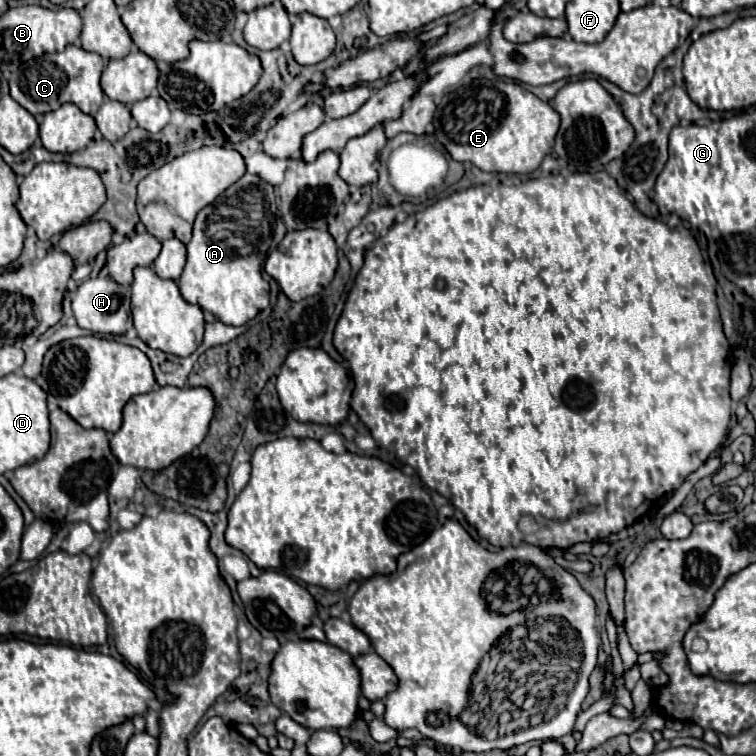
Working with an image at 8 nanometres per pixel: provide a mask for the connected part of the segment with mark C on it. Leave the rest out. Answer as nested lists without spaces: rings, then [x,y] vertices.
[[[66,46],[62,52],[44,54],[24,62],[20,70],[10,76],[10,96],[34,116],[52,112],[64,102],[72,102],[84,114],[94,116],[94,112],[104,104],[104,92],[100,88],[102,70],[102,56],[94,56],[94,52],[86,52],[78,46]]]

